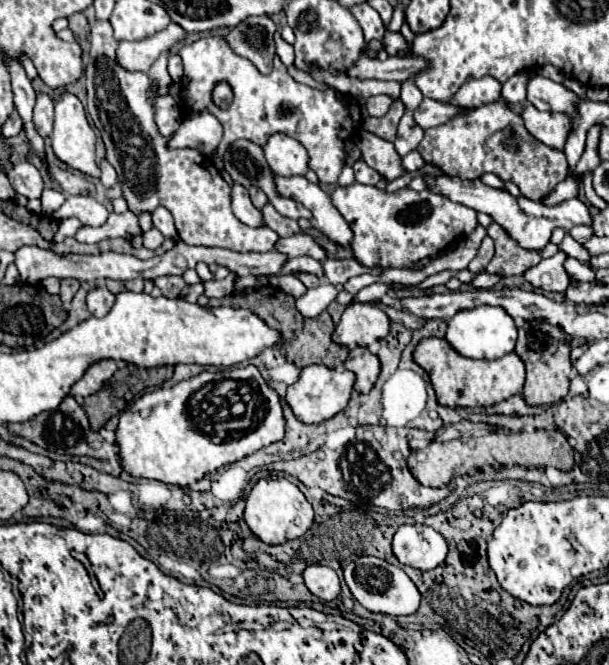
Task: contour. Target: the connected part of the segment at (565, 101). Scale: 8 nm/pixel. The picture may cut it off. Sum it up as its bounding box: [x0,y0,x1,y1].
[526,74,578,116]

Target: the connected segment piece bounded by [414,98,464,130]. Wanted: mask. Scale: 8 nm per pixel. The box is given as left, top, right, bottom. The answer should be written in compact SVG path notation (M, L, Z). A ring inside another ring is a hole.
M424 98L422 104L414 110L414 122L420 126L420 128L432 128L432 126L440 126L444 122L448 122L454 114L458 114L460 110L464 108L458 108L454 104L442 104L442 102L436 102L432 98Z

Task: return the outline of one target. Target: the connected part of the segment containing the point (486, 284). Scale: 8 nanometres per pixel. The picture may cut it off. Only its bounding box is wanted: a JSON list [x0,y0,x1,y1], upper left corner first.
[472,272,502,288]

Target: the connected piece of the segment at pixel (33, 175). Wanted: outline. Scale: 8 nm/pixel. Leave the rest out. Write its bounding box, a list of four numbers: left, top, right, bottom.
[6,162,44,198]

